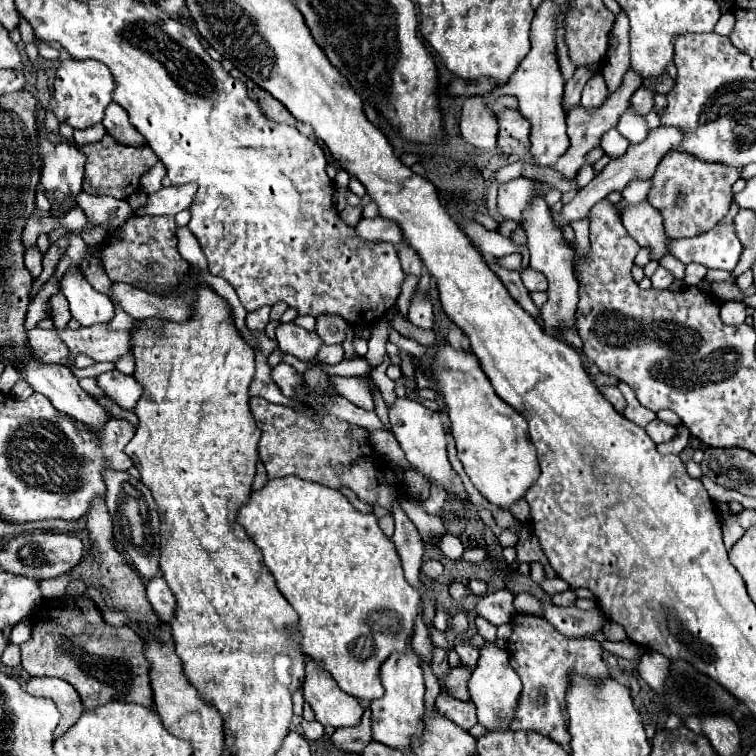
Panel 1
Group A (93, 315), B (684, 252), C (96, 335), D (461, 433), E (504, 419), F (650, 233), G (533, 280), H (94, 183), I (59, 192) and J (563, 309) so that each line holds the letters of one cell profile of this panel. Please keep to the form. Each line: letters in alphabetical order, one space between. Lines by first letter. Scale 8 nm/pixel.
A
B
C
D E
F
G
H
I
J

